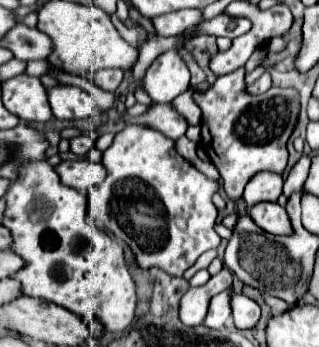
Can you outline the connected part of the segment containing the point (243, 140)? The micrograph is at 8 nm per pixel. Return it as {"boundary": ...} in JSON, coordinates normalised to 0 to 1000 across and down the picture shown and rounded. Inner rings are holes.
{"boundary":[[[768,196],[687,219],[680,236],[624,282],[636,323],[636,363],[649,363],[655,398],[630,403],[636,432],[687,490],[699,513],[705,559],[724,576],[762,565],[768,530],[824,490],[881,501],[900,478],[900,403],[931,352],[937,271],[912,254],[862,265],[862,300],[818,300],[824,277],[793,277],[768,248]],[[674,248],[687,265],[674,265]]]}

